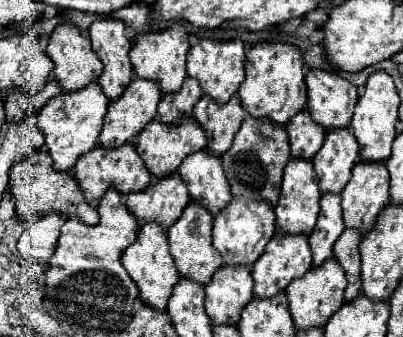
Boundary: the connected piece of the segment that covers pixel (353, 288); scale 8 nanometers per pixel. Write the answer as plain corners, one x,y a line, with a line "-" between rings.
345,230
339,240
333,246
335,258
341,264
341,268
345,270
347,276
347,288
345,288
345,302
351,302
359,296
359,288
361,288
361,256
359,256
359,232
355,230

